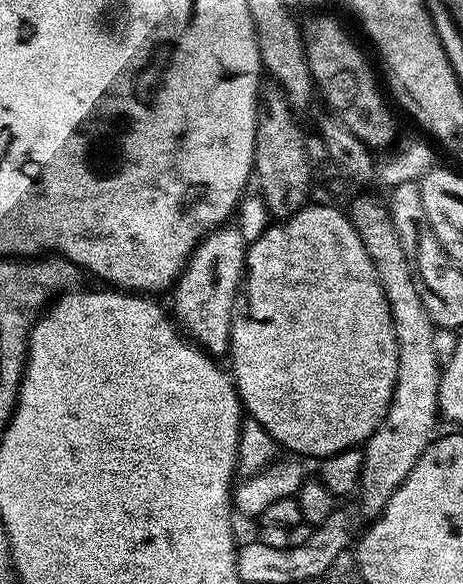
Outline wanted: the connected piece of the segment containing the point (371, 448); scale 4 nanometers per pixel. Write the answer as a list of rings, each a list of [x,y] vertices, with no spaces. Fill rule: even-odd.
[[[356,197],[346,208],[346,216],[358,231],[362,247],[366,247],[366,255],[370,255],[376,268],[380,286],[390,307],[398,351],[398,371],[392,402],[382,423],[378,423],[363,446],[364,462],[358,498],[361,511],[368,519],[375,519],[380,516],[386,503],[390,503],[390,495],[398,491],[406,475],[414,471],[414,463],[418,463],[426,447],[430,447],[438,436],[436,421],[440,411],[438,387],[442,366],[434,351],[434,335],[438,327],[422,303],[412,262],[402,247],[402,239],[398,239],[398,231],[387,204],[376,197]]]

